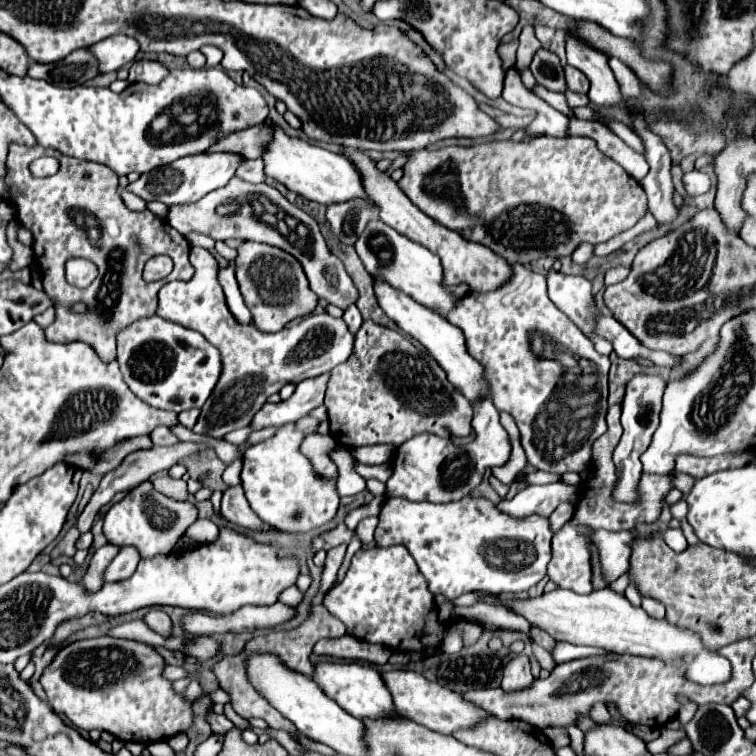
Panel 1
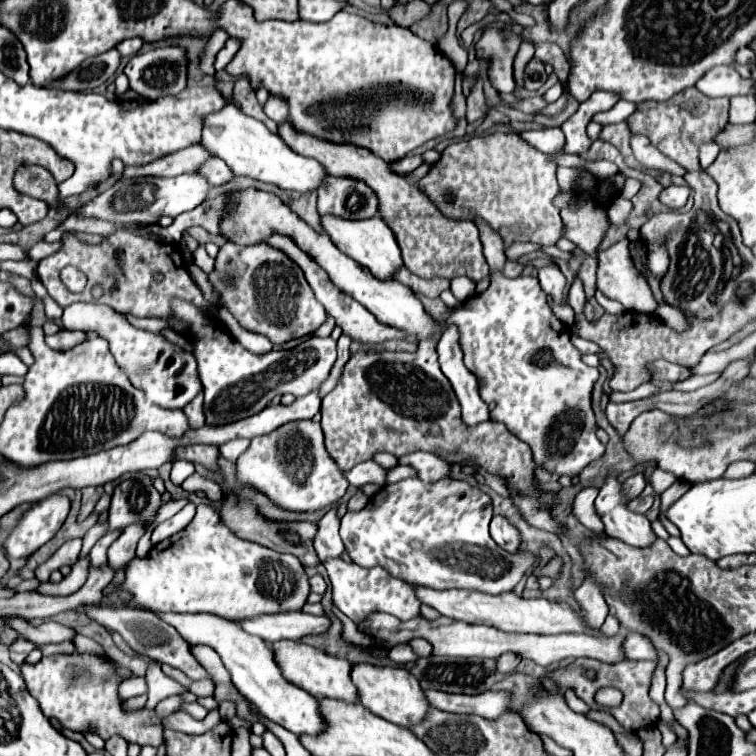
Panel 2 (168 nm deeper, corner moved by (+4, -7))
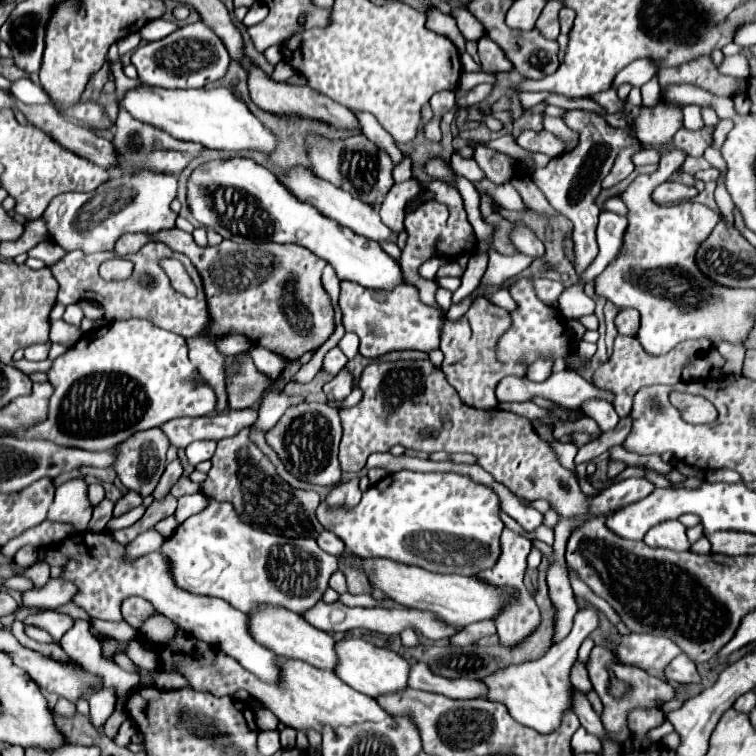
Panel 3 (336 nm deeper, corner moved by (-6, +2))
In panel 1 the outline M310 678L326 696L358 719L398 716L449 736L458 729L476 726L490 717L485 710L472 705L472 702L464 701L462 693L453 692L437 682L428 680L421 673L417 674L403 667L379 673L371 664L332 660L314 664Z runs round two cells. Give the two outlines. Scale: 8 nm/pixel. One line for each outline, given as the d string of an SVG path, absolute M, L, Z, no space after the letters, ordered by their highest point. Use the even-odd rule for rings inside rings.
M332 660L317 662L313 665L311 680L318 688L334 702L337 702L348 714L354 718L382 718L384 716L396 717L391 693L387 690L378 670L371 664L360 664L358 661Z
M397 667L394 670L380 672L381 681L387 686L393 700L394 712L398 717L413 720L429 730L449 736L458 729L470 728L486 720L490 714L481 710L472 702L464 701L462 693L453 692L445 686L428 680L413 670Z

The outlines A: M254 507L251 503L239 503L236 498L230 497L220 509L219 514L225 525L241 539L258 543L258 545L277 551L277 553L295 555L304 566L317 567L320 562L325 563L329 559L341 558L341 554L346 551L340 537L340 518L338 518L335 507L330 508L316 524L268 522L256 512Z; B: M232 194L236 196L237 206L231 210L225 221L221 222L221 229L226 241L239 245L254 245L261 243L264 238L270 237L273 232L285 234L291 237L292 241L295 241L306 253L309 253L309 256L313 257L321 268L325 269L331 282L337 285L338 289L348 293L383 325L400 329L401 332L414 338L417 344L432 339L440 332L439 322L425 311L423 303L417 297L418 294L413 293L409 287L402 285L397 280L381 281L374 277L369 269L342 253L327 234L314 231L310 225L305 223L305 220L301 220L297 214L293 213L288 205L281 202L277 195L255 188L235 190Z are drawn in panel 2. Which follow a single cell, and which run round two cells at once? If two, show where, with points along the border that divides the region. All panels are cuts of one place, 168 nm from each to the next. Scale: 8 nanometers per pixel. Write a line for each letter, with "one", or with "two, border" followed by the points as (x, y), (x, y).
A: two, border (316, 524), (317, 529), (313, 538), (313, 548), (320, 561)
B: one

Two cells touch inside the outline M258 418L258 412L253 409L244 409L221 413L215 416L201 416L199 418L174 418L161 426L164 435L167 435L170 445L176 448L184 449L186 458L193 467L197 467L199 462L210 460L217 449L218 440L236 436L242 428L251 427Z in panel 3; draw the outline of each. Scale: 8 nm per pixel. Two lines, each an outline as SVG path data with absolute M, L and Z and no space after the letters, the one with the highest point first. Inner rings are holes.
M244 409L199 418L174 418L161 426L170 445L186 449L195 441L222 440L236 436L242 428L251 427L258 418L258 412Z
M218 440L195 441L185 450L186 458L193 467L197 467L199 462L210 460L217 449Z

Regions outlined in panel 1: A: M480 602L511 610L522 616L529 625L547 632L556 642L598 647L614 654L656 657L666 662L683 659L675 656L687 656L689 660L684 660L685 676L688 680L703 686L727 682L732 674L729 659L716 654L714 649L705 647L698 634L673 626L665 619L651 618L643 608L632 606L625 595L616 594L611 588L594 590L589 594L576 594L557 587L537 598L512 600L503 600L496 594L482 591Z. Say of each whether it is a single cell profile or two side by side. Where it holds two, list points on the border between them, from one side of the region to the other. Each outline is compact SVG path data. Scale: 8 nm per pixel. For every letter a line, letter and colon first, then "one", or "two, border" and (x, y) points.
A: one

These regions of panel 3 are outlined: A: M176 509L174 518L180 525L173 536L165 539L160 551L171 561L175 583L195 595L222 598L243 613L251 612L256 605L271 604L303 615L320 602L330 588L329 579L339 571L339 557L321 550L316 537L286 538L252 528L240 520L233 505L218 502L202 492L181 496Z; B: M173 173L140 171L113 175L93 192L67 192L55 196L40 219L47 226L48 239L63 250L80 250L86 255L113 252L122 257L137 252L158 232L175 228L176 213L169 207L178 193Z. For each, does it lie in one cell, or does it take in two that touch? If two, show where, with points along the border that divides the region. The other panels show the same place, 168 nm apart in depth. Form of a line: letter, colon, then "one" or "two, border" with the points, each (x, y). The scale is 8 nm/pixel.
A: two, border (209, 498), (206, 506), (201, 511), (191, 515), (180, 525)
B: two, border (152, 238), (141, 232), (124, 234), (113, 246), (113, 251)

